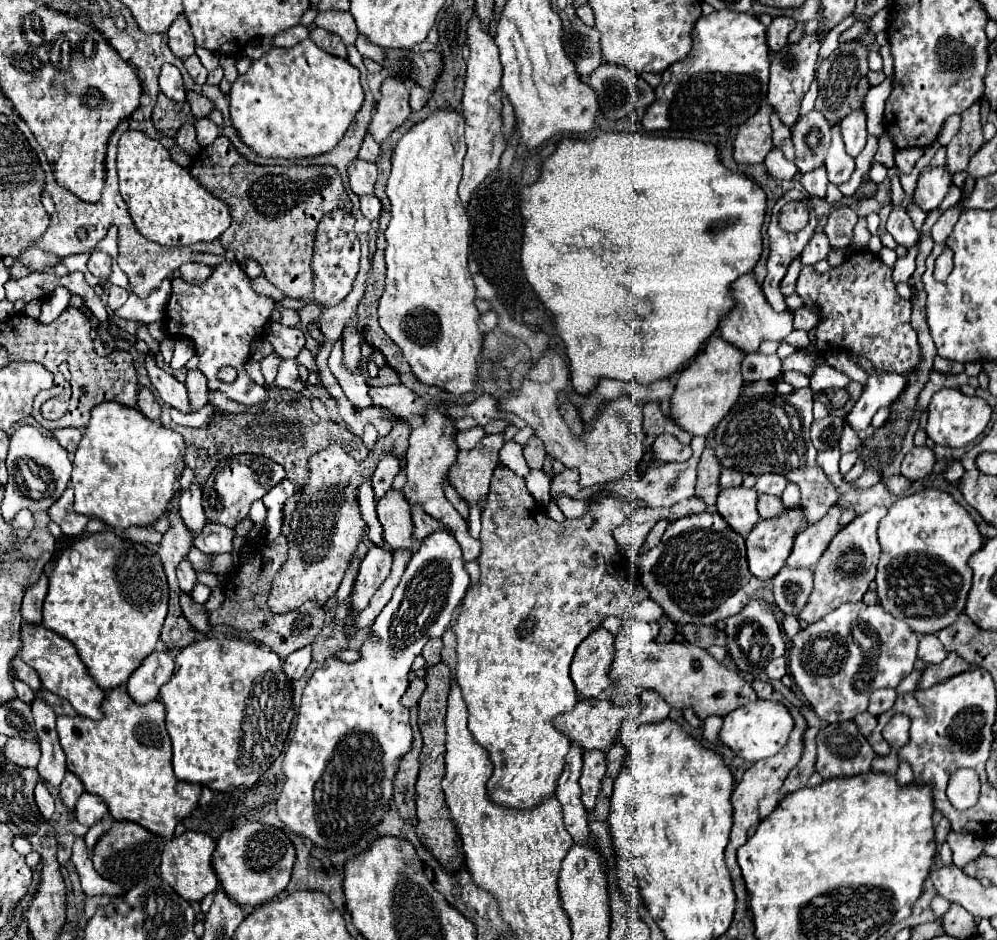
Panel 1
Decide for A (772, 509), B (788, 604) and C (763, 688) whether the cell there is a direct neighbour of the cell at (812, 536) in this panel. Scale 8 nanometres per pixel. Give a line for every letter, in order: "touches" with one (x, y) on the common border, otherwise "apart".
A: apart
B: touches (798, 567)
C: apart

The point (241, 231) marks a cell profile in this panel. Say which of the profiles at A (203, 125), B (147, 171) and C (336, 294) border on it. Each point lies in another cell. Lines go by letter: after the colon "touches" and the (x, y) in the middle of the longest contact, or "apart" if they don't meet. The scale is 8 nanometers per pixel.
A: touches (213, 142)
B: touches (214, 196)
C: touches (314, 244)

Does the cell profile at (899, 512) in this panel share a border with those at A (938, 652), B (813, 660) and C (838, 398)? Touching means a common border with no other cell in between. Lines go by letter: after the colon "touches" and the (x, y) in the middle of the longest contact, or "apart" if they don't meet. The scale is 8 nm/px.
A: touches (927, 632)
B: touches (898, 618)
C: apart

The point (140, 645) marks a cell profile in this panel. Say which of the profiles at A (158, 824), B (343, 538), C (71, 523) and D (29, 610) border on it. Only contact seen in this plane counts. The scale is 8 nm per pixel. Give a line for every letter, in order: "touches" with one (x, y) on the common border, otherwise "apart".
A: touches (114, 688)
B: apart
C: touches (79, 536)
D: touches (44, 598)

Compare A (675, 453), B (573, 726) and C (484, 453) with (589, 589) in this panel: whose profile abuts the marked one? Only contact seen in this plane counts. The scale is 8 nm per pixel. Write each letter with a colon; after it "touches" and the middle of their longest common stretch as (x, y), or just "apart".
A: apart
B: touches (560, 713)
C: touches (490, 480)

